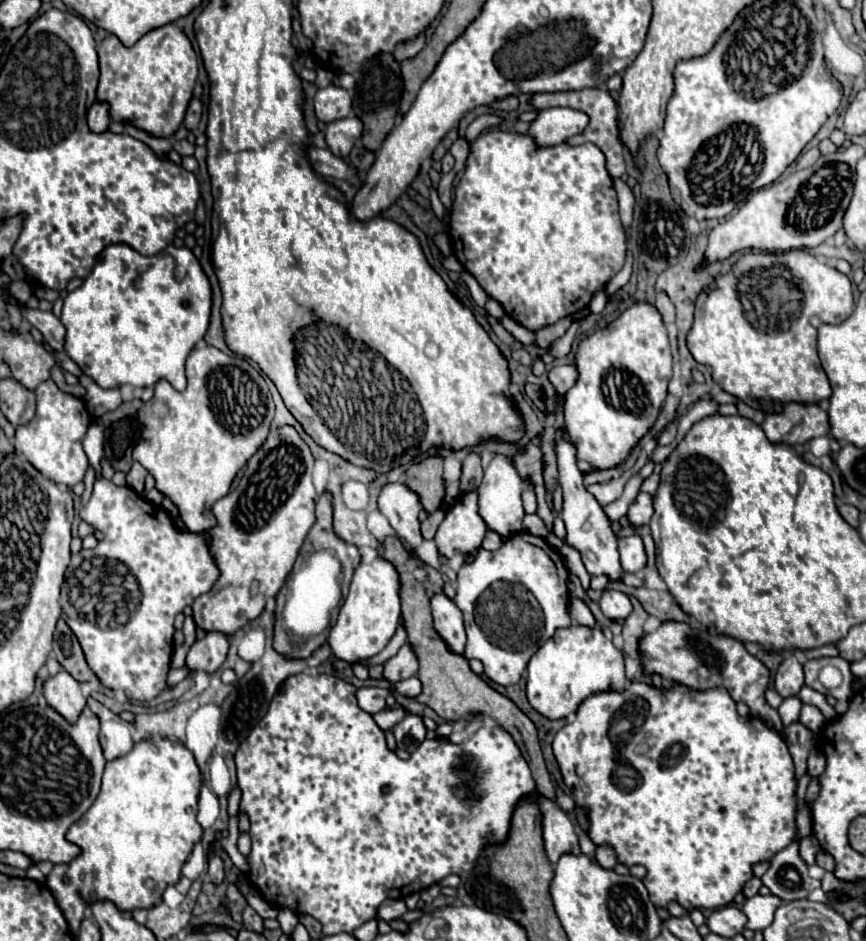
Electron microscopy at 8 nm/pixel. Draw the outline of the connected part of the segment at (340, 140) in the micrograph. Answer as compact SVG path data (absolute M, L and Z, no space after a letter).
M355 116L329 122L327 130L325 130L325 140L329 144L329 150L335 156L347 158L349 152L351 152L351 148L353 148L353 144L361 136L361 130L363 130L363 124Z

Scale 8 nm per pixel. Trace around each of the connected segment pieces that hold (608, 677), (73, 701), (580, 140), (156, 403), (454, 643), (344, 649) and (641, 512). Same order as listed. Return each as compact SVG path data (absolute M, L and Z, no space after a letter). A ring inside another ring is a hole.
M581 624L555 630L555 634L533 654L527 668L527 698L529 704L549 720L567 718L579 704L597 692L625 688L623 652L599 630Z
M65 670L49 676L43 682L43 696L47 704L59 710L59 714L63 714L63 718L69 722L75 722L75 718L79 718L79 714L85 710L85 696L81 694L79 682Z
M585 88L585 90L577 90L577 92L553 92L553 94L533 94L533 106L537 110L543 110L543 108L553 108L553 106L569 106L569 108L575 108L575 110L581 110L585 112L591 122L589 126L585 128L585 132L577 134L577 136L571 136L569 138L569 144L571 146L579 146L579 144L585 144L585 142L593 142L595 146L599 146L607 158L607 170L613 178L621 178L625 174L625 158L623 158L623 142L621 142L621 136L619 136L619 114L617 114L617 104L613 102L613 98L609 96L607 90L601 90L601 88Z
M213 346L193 348L193 352L189 354L185 392L177 392L167 380L159 380L155 384L153 398L139 408L137 420L141 436L133 446L133 460L141 462L153 474L155 486L177 504L183 524L191 532L201 532L215 526L216 518L211 514L211 506L229 492L235 474L245 466L247 458L251 458L251 454L255 454L255 450L265 442L273 412L275 406L271 400L271 392L263 376L247 360L239 356L227 356ZM229 366L245 372L259 388L261 406L257 406L255 414L249 416L251 422L237 422L233 420L233 416L219 418L219 414L213 412L209 376L215 368Z
M439 592L431 598L431 612L439 636L447 642L447 646L451 646L451 650L463 654L465 626L463 626L463 614L455 606L455 602L449 600L443 592Z
M377 556L371 564L361 562L355 568L349 594L339 610L339 618L329 632L329 646L333 654L345 662L357 662L379 654L387 642L393 638L395 628L401 618L399 600L399 574L391 562Z
M637 494L633 504L627 510L627 522L633 528L643 528L651 520L651 494Z

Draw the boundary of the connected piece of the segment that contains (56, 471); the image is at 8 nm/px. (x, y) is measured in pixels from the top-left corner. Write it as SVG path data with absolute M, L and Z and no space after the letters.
M51 378L41 382L35 388L35 394L37 394L35 416L31 422L17 426L15 450L21 452L45 478L71 488L83 480L83 476L89 468L89 460L83 452L81 442L85 438L85 432L87 432L93 416L85 408L83 400L63 392Z

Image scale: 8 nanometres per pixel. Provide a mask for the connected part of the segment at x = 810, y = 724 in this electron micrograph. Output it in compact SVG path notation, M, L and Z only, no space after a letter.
M803 704L799 722L803 722L803 724L805 724L807 728L811 728L811 730L817 730L817 728L821 726L821 722L825 724L825 716L821 716L819 708L815 708L815 706L809 706L809 704Z

